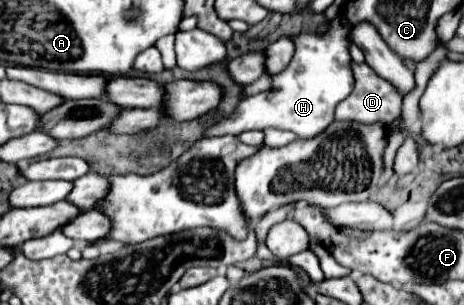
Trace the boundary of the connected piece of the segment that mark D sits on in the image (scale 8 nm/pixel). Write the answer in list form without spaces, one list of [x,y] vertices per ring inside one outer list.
[[[352,63],[352,71],[354,71],[356,85],[354,85],[352,95],[336,107],[336,121],[364,123],[364,125],[372,125],[372,123],[390,125],[392,121],[396,121],[402,113],[404,95],[390,81],[376,75],[376,71],[372,71],[372,67],[368,67],[366,63]]]

